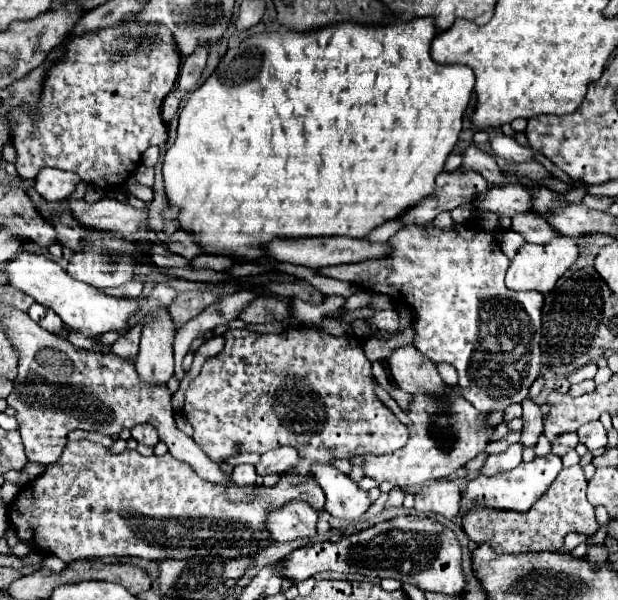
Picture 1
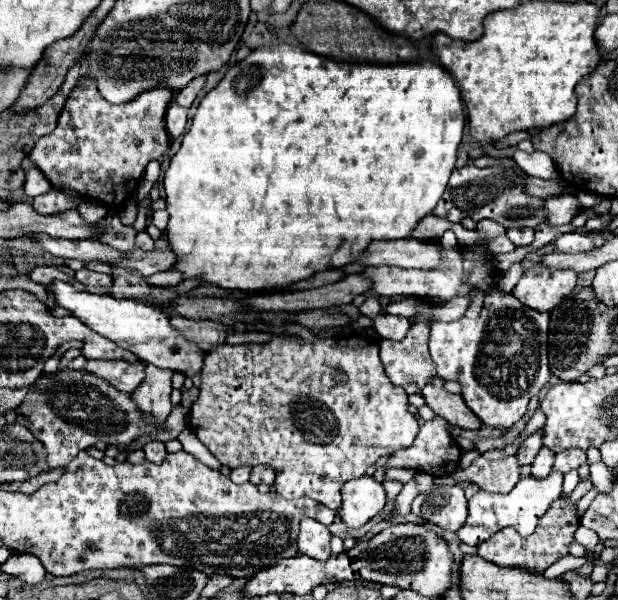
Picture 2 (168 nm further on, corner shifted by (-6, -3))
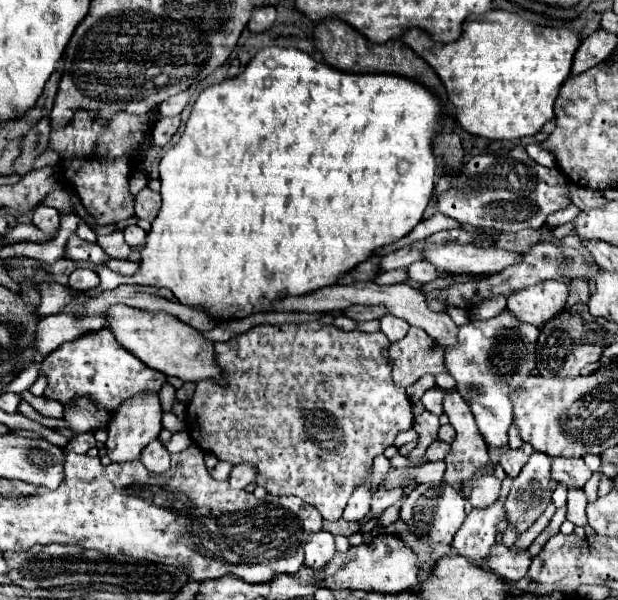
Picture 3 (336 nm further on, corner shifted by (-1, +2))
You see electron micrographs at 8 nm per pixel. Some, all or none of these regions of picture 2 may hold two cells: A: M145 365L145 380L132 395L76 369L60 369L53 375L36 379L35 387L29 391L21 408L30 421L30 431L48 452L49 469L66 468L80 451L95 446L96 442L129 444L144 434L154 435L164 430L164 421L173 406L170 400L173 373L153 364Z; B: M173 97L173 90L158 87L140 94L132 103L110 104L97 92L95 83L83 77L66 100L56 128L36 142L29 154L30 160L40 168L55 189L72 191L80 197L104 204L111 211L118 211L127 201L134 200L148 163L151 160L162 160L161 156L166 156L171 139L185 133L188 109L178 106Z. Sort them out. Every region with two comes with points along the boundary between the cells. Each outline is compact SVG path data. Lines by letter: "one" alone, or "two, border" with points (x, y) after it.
A: two, border (131, 395), (131, 402), (142, 418), (150, 425), (163, 425)
B: two, border (172, 100), (165, 111), (164, 117), (165, 129), (171, 138)

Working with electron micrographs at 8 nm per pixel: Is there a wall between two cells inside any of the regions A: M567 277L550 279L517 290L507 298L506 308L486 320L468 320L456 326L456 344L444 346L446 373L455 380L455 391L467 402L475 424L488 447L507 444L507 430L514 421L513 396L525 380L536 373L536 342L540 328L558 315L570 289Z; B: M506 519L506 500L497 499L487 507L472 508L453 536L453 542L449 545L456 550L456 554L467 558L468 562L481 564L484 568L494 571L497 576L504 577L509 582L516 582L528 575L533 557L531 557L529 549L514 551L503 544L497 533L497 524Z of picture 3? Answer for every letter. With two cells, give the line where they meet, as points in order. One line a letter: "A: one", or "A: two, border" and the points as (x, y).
A: two, border (505, 308), (520, 321), (529, 322), (539, 328)
B: two, border (499, 538), (489, 548), (486, 557), (481, 563)

